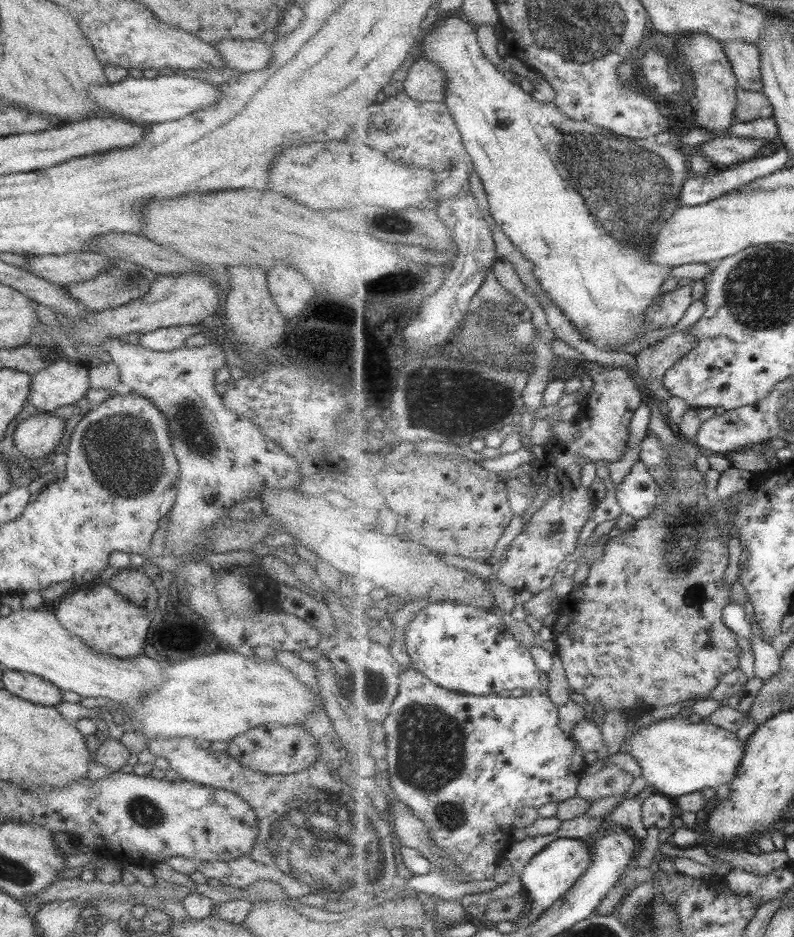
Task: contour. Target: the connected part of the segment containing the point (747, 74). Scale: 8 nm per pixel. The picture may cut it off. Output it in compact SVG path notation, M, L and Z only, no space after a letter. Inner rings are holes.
M731 40L724 44L725 53L731 61L739 86L745 90L763 92L761 50L755 44L743 40Z

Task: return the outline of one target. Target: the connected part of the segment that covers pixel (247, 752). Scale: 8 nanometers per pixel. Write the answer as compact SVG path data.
M270 722L247 729L228 742L226 753L251 770L270 775L287 775L309 768L319 756L320 746L301 725L281 726Z

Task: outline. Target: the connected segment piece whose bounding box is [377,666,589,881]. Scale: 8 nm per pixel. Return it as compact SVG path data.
M409 666L401 673L400 689L397 698L390 706L387 718L377 727L379 744L388 749L387 770L389 771L389 781L393 792L411 810L423 819L428 828L432 841L440 846L449 859L459 867L459 873L465 877L465 881L492 881L497 872L497 866L505 859L510 850L510 846L515 842L515 828L513 818L517 810L523 806L530 806L535 809L545 806L545 804L559 804L578 794L578 786L585 776L585 769L589 764L585 763L585 751L575 745L571 740L571 734L567 734L559 728L559 707L553 704L547 689L533 689L526 691L520 697L501 697L495 694L487 696L475 696L474 694L455 692L454 690L443 688L434 681L425 677L413 666Z

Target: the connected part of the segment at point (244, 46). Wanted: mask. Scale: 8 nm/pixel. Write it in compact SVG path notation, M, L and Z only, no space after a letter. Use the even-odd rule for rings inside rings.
M223 38L213 46L220 54L225 67L239 70L241 73L265 68L272 55L271 46L259 39Z

